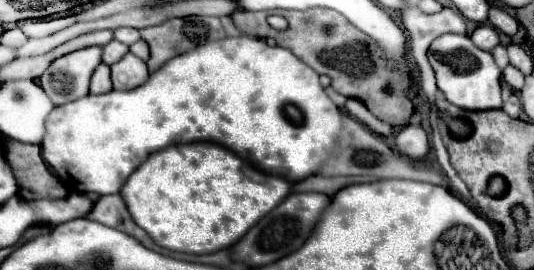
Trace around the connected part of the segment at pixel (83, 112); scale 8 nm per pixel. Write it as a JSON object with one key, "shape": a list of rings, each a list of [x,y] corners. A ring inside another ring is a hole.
{"shape":[[[246,35],[226,37],[172,57],[172,61],[166,61],[166,65],[136,89],[86,95],[54,107],[46,117],[42,157],[68,189],[110,195],[120,191],[132,171],[136,171],[150,153],[174,143],[214,141],[254,163],[258,169],[298,183],[314,175],[336,149],[342,127],[340,117],[340,109],[320,85],[318,73],[288,49],[270,47],[266,41]]]}

